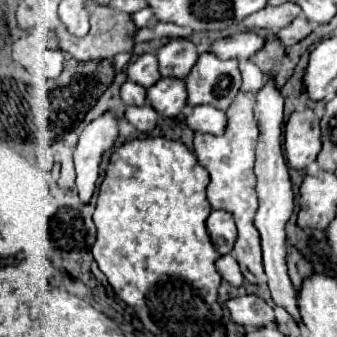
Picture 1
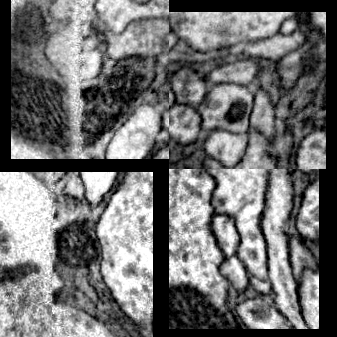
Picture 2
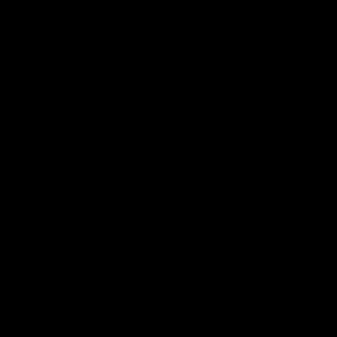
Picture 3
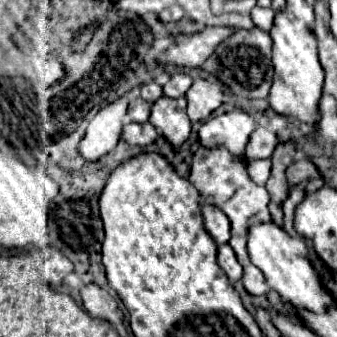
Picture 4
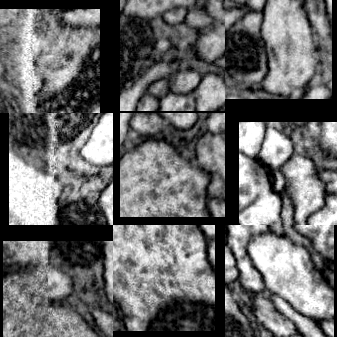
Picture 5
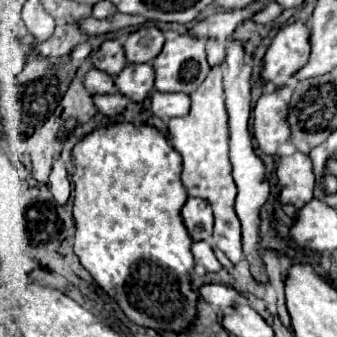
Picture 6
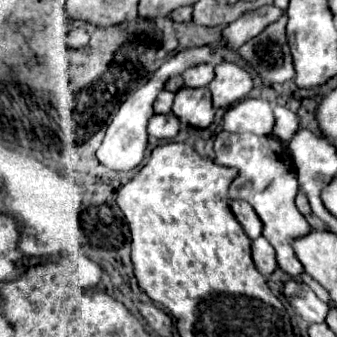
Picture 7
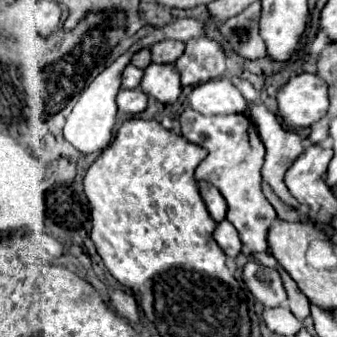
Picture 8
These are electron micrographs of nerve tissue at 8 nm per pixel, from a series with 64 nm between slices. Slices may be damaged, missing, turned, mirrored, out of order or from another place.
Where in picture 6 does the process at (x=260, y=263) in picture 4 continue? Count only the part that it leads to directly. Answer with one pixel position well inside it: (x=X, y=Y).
(x=322, y=321)

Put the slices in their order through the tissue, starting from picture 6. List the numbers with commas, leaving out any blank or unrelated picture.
6, 1, 2, 8, 7, 5, 4

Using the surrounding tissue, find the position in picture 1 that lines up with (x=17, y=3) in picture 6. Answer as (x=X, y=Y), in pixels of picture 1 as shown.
(x=54, y=7)

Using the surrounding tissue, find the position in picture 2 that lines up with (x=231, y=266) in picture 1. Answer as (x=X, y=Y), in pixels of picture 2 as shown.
(x=235, y=270)

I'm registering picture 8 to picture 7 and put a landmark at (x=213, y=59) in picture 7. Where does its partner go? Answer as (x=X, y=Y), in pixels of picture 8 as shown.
(x=184, y=39)

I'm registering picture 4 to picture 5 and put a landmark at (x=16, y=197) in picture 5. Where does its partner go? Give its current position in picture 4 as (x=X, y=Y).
(x=7, y=197)

